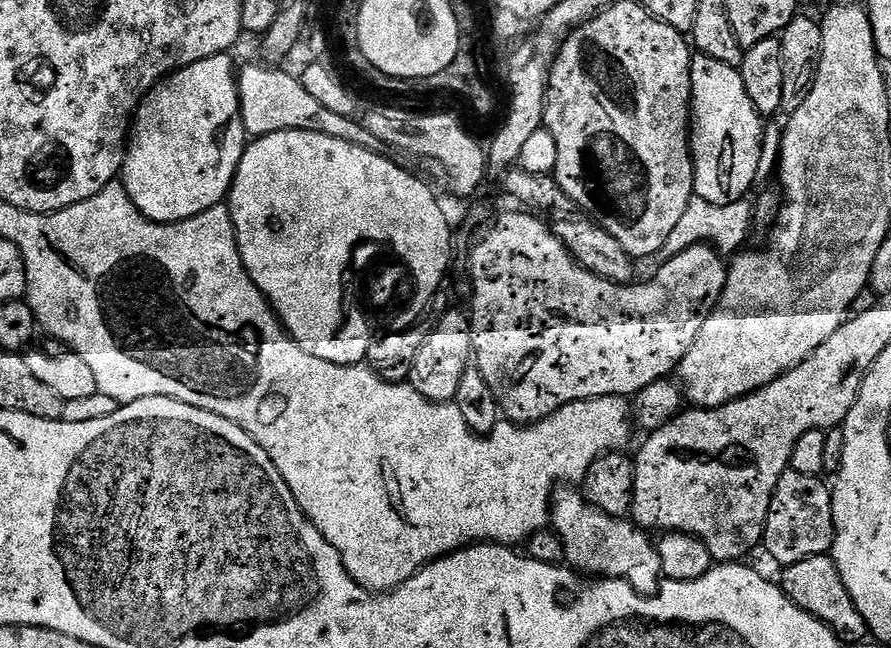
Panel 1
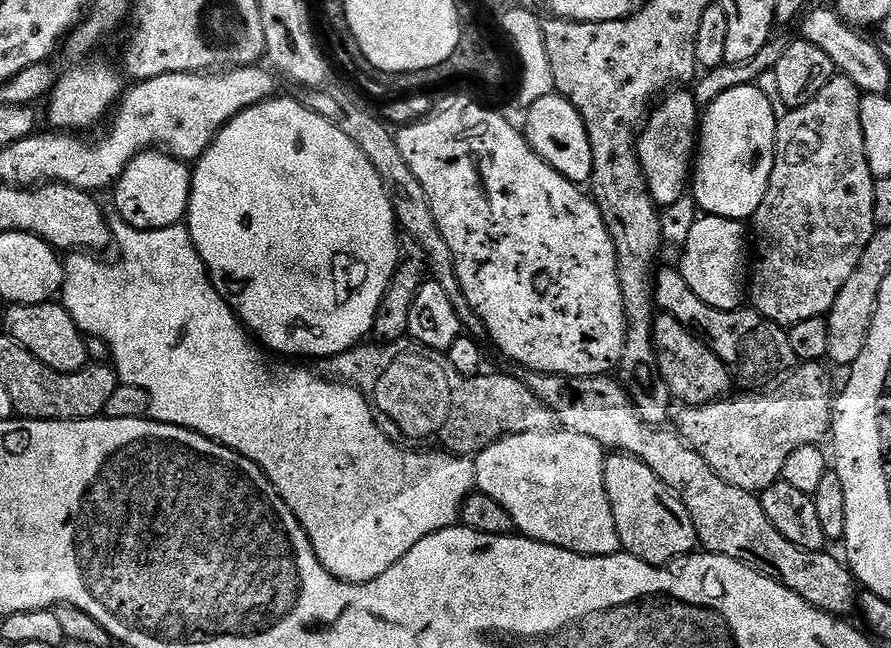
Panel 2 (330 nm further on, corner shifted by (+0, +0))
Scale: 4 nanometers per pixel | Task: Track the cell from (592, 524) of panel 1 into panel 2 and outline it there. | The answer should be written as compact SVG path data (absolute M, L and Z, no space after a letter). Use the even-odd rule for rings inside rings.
M553 430L551 432L516 434L514 436L504 436L501 440L495 440L488 449L479 453L475 457L476 466L476 488L483 495L494 498L508 513L510 518L514 518L516 523L516 532L521 536L527 536L530 540L537 540L550 546L558 546L570 550L579 556L614 556L621 551L620 535L618 526L614 520L614 510L610 506L610 498L606 494L604 485L604 462L606 459L606 450L594 438L588 435L574 434L567 430Z

